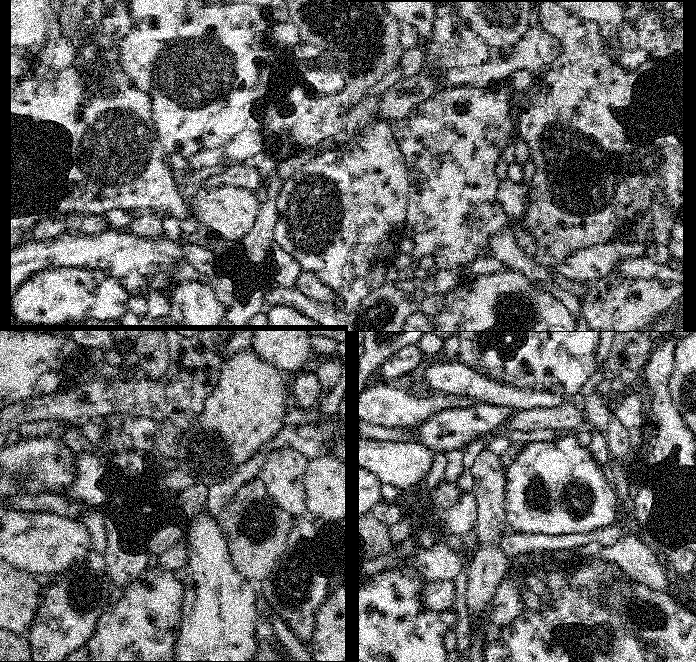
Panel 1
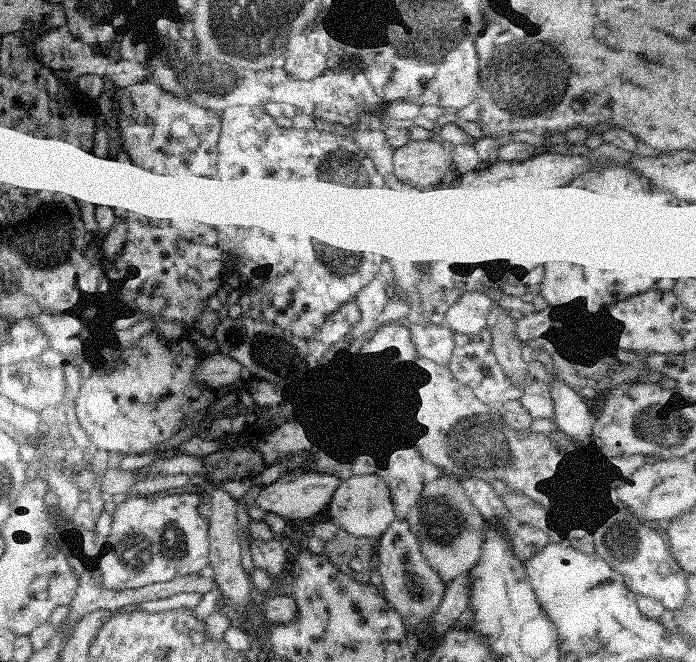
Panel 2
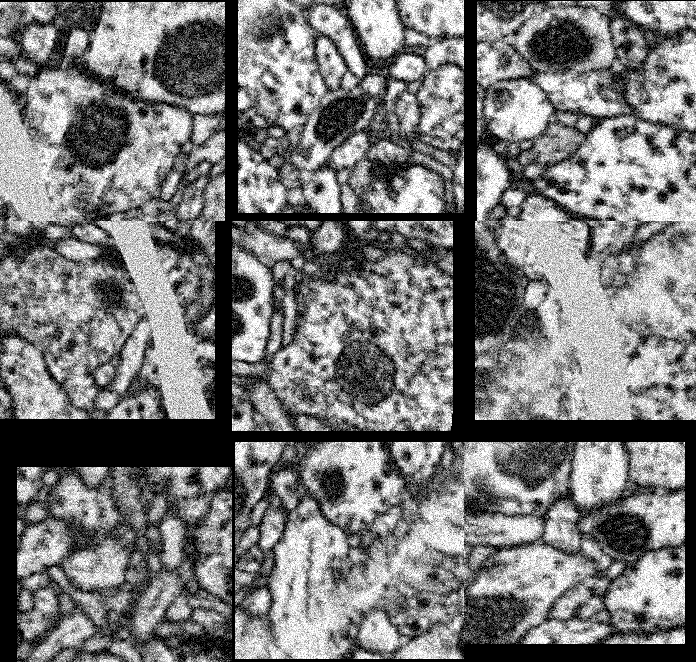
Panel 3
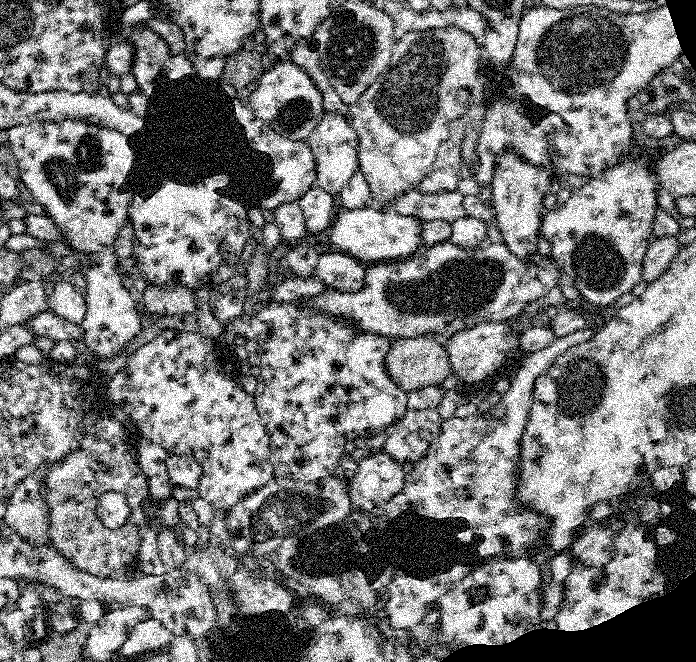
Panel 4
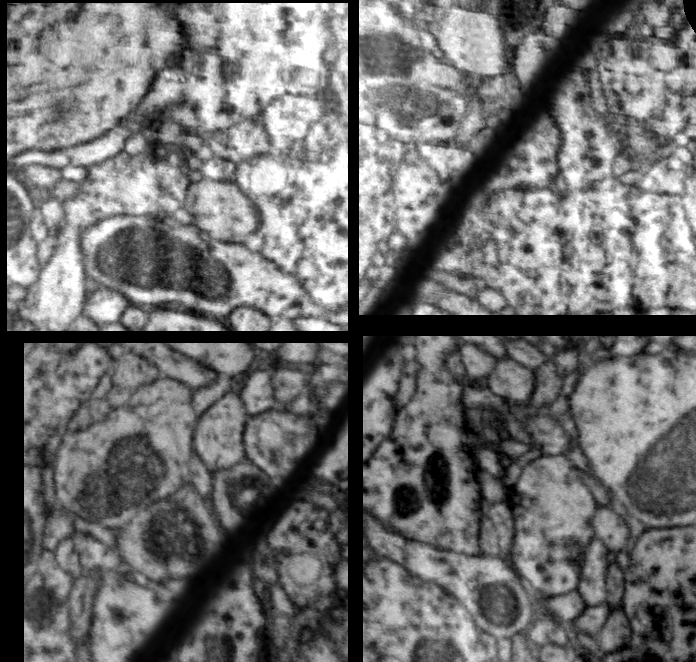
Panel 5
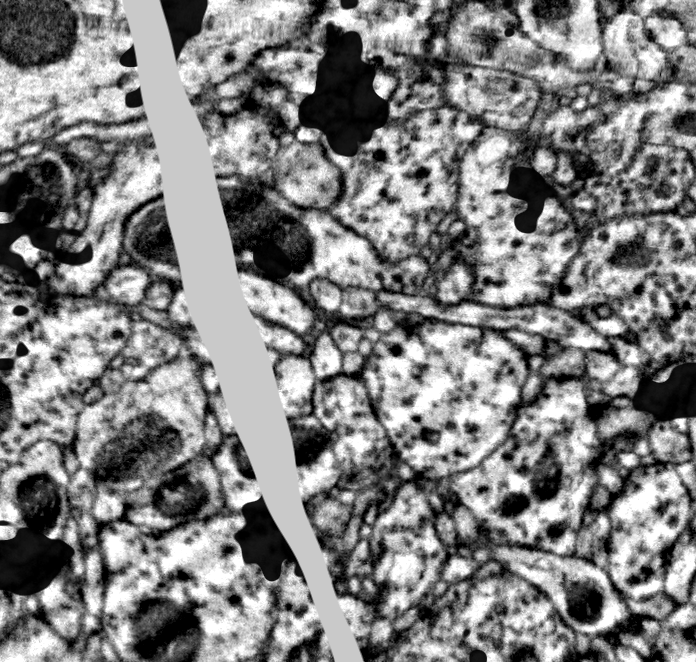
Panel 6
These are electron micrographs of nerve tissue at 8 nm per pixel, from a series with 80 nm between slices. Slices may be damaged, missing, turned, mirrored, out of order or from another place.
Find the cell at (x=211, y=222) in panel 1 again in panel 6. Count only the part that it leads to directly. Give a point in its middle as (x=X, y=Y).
(x=301, y=173)

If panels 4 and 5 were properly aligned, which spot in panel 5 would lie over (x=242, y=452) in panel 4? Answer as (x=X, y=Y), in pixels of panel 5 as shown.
(x=424, y=181)

